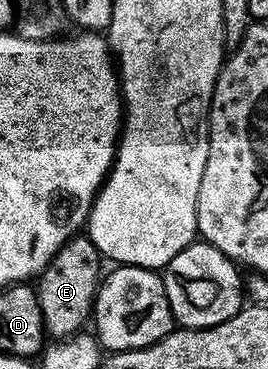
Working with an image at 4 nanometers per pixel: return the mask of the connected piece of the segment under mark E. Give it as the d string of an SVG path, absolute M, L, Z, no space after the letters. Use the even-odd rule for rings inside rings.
M77 235L68 240L44 268L38 278L38 296L44 331L49 338L65 339L85 328L84 320L93 316L96 291L102 280L100 264L102 258L92 240L86 235Z

